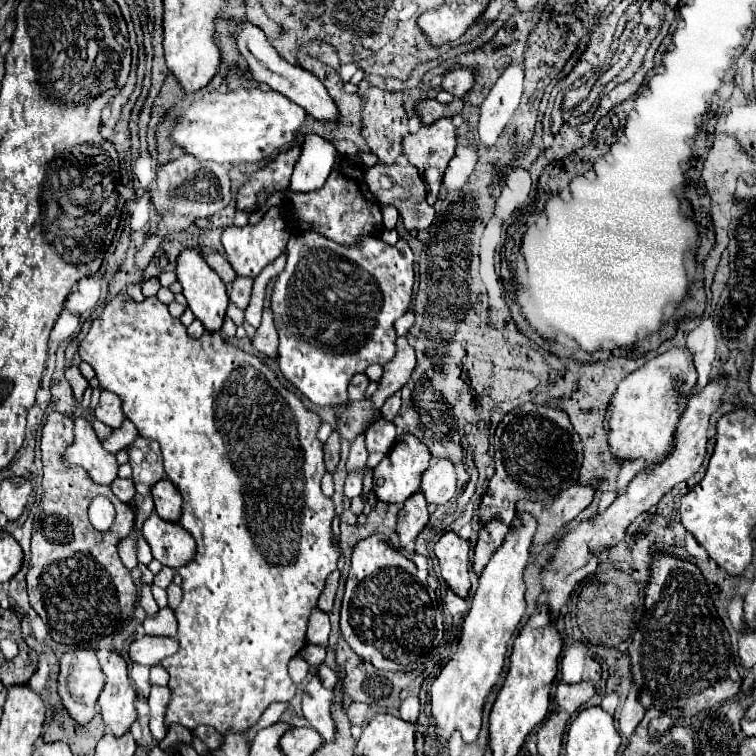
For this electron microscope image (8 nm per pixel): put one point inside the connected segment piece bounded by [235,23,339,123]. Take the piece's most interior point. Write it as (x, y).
(298, 85)

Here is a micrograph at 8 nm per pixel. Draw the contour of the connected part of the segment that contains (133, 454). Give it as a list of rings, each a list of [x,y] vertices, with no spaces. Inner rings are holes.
[[[137,437],[129,447],[129,463],[133,467],[133,483],[137,487],[137,493],[149,495],[151,485],[155,485],[159,479],[165,477],[161,451],[155,441]]]

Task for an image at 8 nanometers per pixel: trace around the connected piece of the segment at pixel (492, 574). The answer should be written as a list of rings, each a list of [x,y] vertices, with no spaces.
[[[525,513],[521,519],[515,517],[513,525],[515,529],[507,533],[503,545],[497,549],[479,577],[479,587],[463,621],[463,635],[457,653],[451,661],[447,661],[447,665],[431,685],[431,711],[435,719],[435,741],[439,745],[445,745],[453,731],[461,733],[463,743],[477,741],[483,721],[483,705],[501,677],[507,655],[507,641],[513,637],[525,611],[523,569],[529,559],[529,547],[537,523]]]

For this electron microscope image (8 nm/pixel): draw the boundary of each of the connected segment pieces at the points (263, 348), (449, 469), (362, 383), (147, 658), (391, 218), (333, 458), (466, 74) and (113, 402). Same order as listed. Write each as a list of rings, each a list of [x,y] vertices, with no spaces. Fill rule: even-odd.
[[[271,307],[263,309],[263,321],[261,321],[261,325],[257,327],[255,337],[253,337],[251,343],[253,343],[253,347],[255,347],[259,353],[265,353],[267,357],[277,357],[279,333],[277,333],[275,323],[273,323],[273,311],[271,311]]]
[[[431,459],[429,469],[423,473],[421,493],[425,495],[429,505],[447,503],[455,495],[455,469],[449,459]]]
[[[359,373],[357,377],[353,377],[351,385],[349,385],[349,397],[351,399],[365,399],[365,391],[369,387],[369,377],[365,373]]]
[[[141,637],[141,639],[135,639],[129,647],[129,657],[131,661],[135,663],[141,663],[141,665],[159,665],[165,657],[177,653],[179,645],[173,637]]]
[[[383,205],[381,207],[381,213],[383,213],[383,225],[387,227],[387,229],[393,229],[395,227],[395,223],[397,223],[397,209],[393,209],[393,205]]]
[[[333,431],[329,435],[329,439],[325,441],[325,467],[327,467],[327,471],[333,471],[337,467],[339,447],[341,447],[341,437],[337,431]]]
[[[463,67],[445,73],[441,81],[441,89],[449,91],[455,97],[463,97],[471,89],[471,85],[473,85],[473,73]]]
[[[101,391],[101,401],[99,405],[95,407],[95,417],[99,421],[103,421],[105,425],[109,427],[119,427],[125,419],[125,413],[123,413],[123,401],[119,395],[111,393],[111,391]]]

